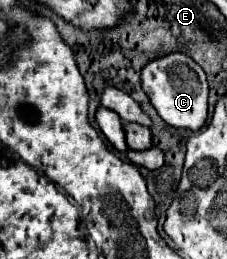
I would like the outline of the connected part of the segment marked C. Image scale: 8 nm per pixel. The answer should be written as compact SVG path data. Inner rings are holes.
M181 52L165 54L157 60L151 60L141 70L141 86L147 92L151 104L159 112L159 116L175 126L175 128L187 128L187 130L199 130L207 120L207 78L203 68Z

